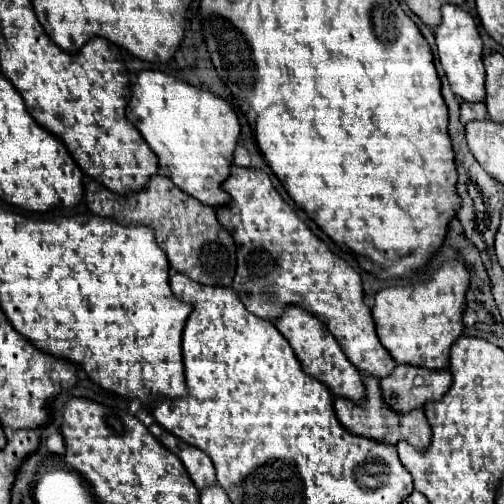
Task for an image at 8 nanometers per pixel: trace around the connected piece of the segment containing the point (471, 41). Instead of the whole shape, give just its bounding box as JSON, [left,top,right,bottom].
[435,4,485,102]

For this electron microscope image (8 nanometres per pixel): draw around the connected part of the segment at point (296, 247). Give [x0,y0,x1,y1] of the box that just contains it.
[215,164,395,378]

